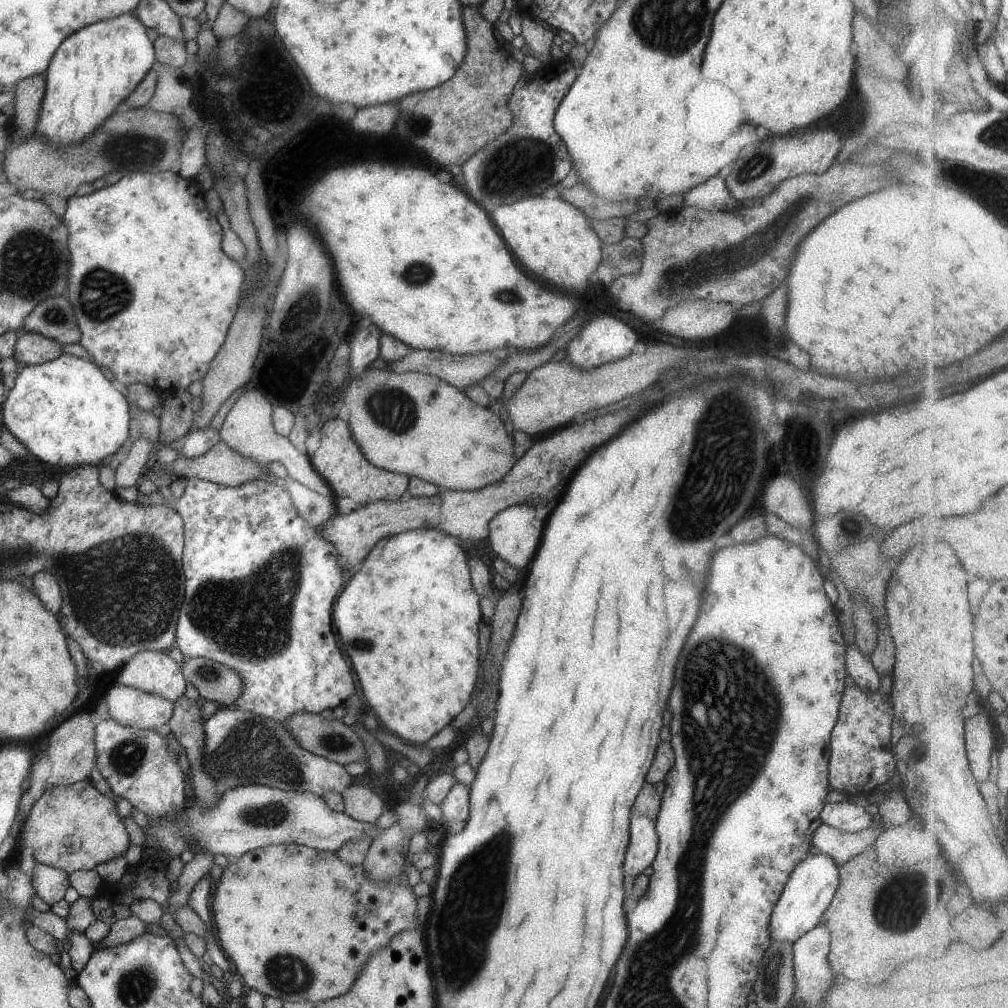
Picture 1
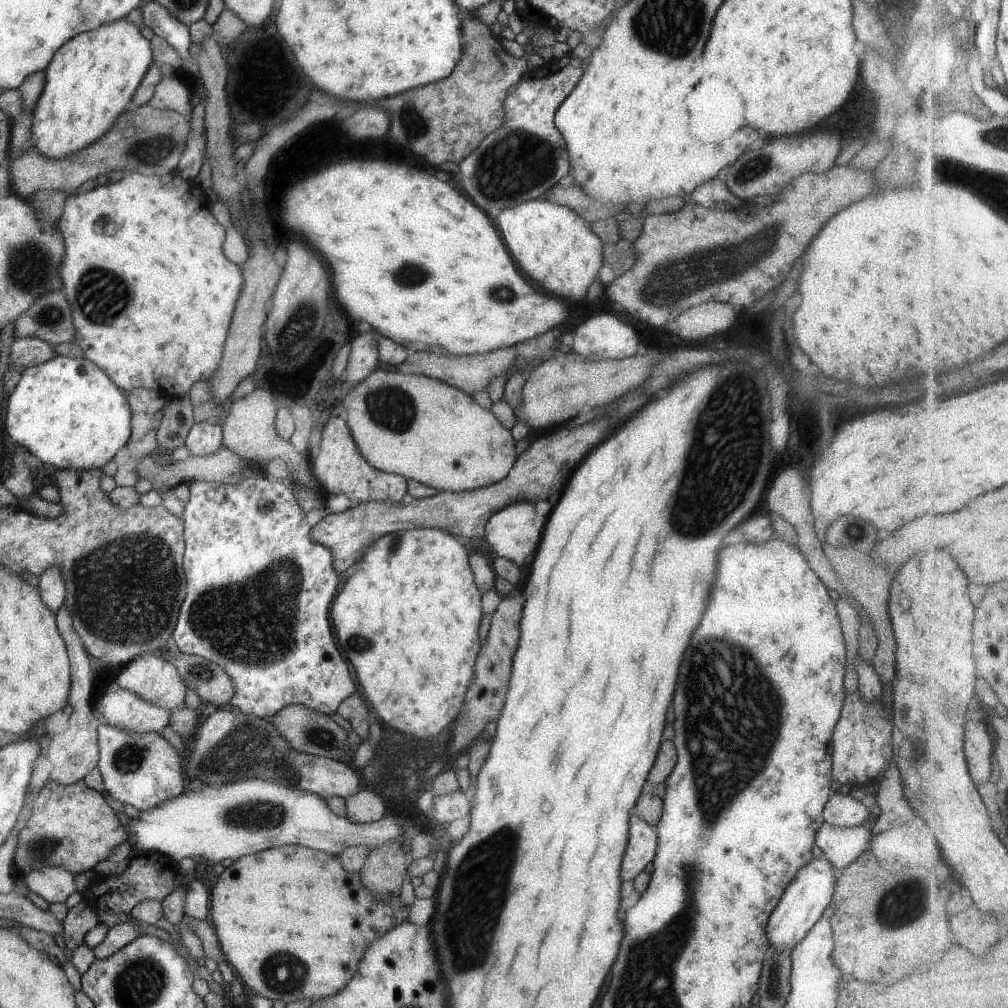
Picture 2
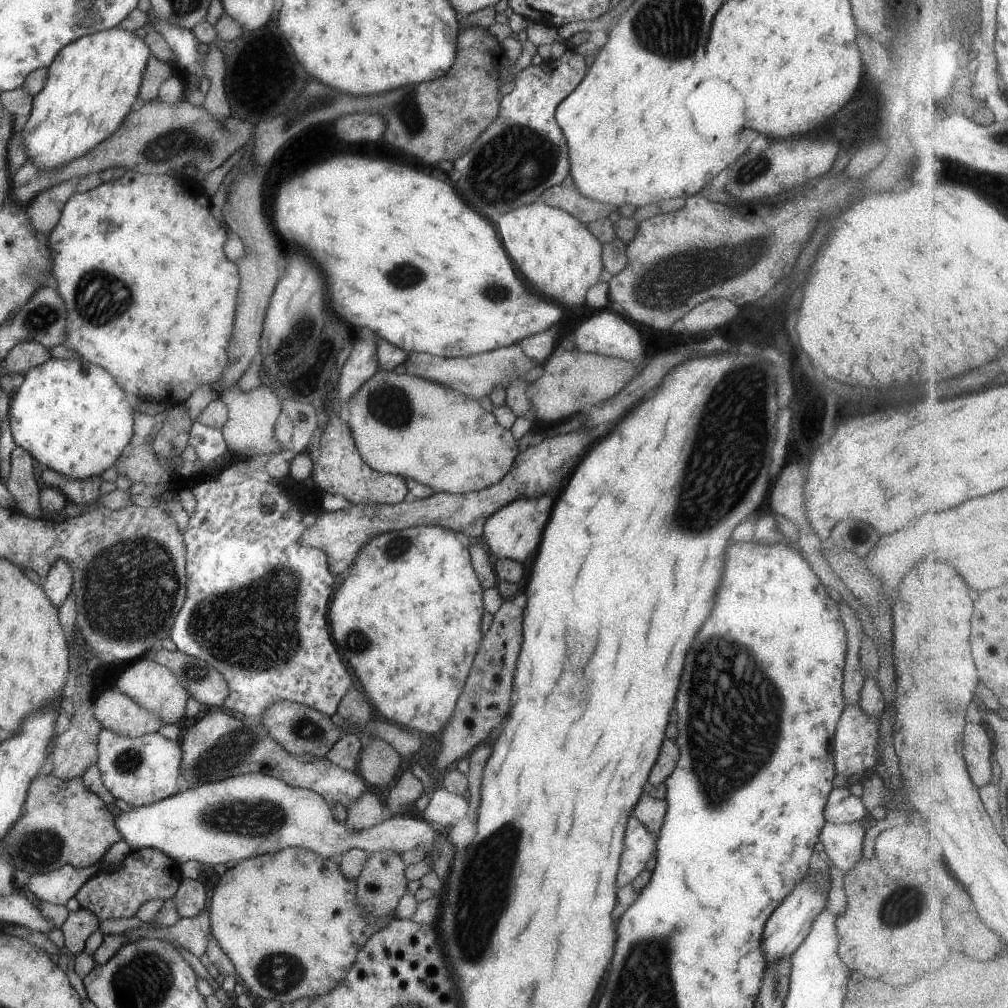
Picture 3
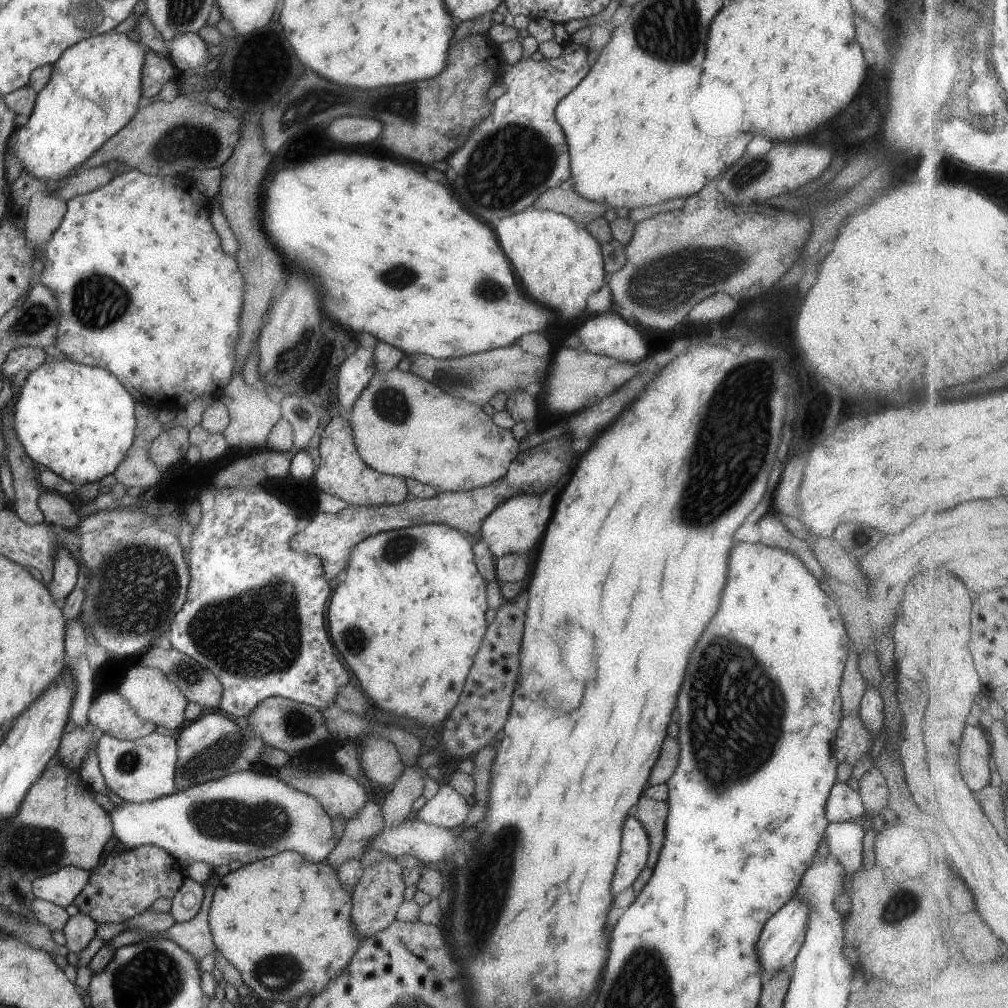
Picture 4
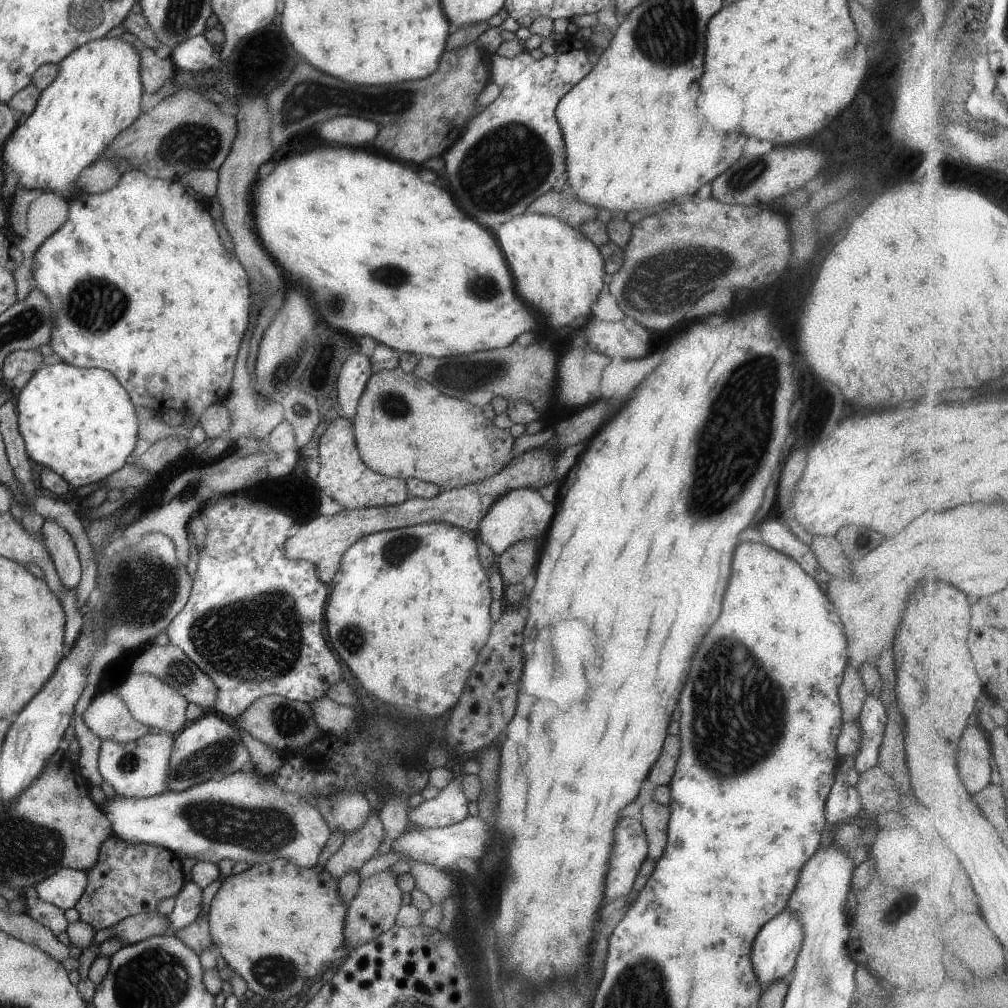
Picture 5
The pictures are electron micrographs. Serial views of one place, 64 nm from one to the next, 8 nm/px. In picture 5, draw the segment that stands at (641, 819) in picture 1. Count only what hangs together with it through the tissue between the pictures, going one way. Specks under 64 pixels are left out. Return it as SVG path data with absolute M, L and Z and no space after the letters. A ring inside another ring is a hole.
M629 817L619 820L615 826L615 844L607 866L603 902L630 894L647 854L646 836L640 821Z

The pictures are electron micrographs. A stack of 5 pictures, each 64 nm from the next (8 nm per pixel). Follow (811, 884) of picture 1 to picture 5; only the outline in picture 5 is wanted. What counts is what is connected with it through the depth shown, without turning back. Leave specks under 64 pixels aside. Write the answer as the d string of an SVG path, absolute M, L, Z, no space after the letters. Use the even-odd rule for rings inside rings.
M787 908L765 922L765 926L761 926L751 948L751 964L761 990L791 972L801 943L802 926L797 920L796 913Z

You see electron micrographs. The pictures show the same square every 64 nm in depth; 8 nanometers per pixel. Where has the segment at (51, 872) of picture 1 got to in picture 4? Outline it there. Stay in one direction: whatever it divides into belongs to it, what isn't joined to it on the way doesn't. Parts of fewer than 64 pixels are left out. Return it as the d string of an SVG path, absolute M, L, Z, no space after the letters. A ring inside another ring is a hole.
M67 865L51 874L34 877L31 892L35 899L41 899L65 908L73 902L78 892L86 885L90 870L86 871Z

